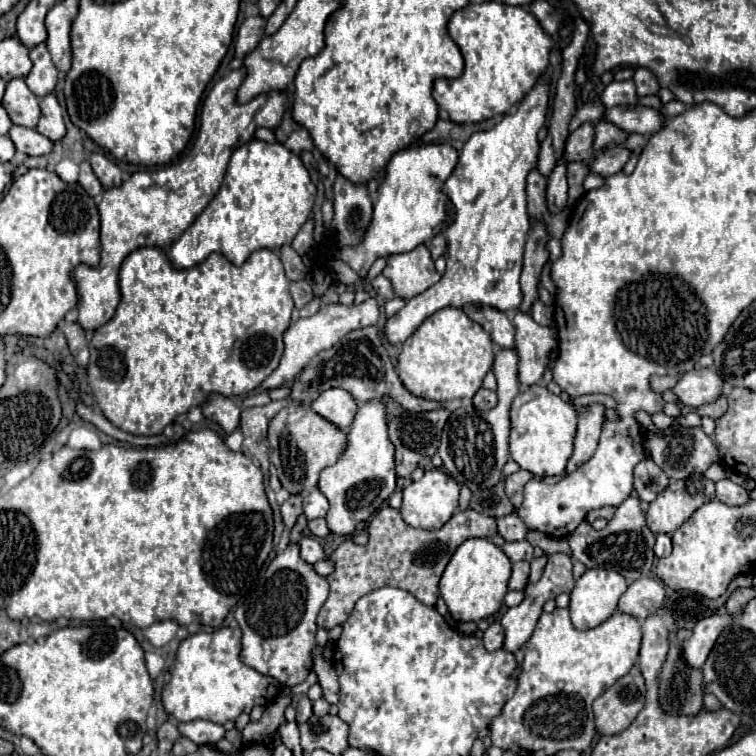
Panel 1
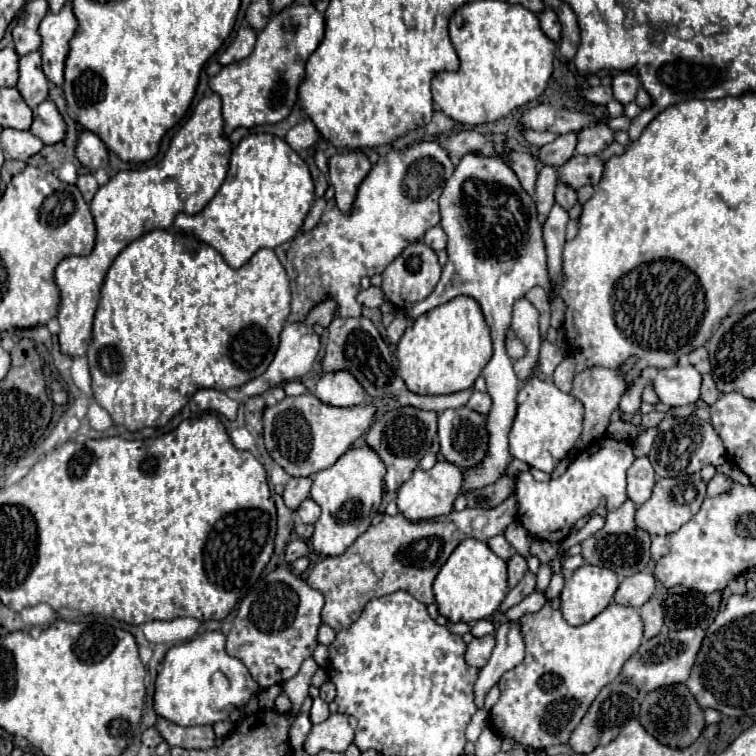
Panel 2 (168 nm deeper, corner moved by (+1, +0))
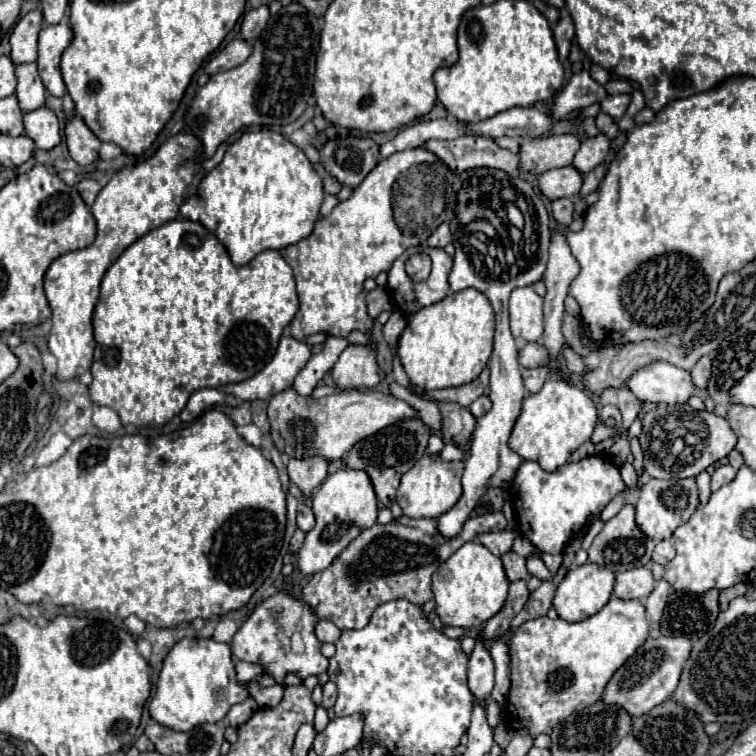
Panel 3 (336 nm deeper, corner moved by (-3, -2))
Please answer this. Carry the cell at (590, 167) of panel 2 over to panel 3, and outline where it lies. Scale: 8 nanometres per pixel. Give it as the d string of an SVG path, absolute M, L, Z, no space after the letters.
M574 166L566 168L556 168L540 174L538 178L538 188L548 200L558 200L558 198L570 198L580 192L582 186L582 174Z

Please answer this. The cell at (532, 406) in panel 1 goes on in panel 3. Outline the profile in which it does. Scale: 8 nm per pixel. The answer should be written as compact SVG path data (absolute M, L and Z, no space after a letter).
M546 380L538 394L524 398L522 412L510 434L510 448L524 460L538 462L544 470L554 472L568 462L580 444L590 440L596 426L598 408L584 390L564 380Z

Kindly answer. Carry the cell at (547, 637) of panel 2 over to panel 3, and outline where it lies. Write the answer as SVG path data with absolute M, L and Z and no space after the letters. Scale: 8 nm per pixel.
M616 596L610 598L610 602L596 612L594 616L582 620L582 622L566 622L562 618L550 620L548 616L540 616L534 620L524 622L516 634L510 640L510 670L512 670L512 686L508 694L506 710L510 716L508 726L518 728L530 728L534 736L538 734L550 734L552 728L562 720L568 718L590 704L598 702L602 698L602 692L612 678L612 674L644 644L648 636L650 620L646 616L646 610L640 600L620 600Z

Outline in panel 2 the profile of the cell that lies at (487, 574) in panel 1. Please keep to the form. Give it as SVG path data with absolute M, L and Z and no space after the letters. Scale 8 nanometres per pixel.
M466 538L464 542L460 542L434 580L434 596L440 614L446 616L450 622L470 624L488 618L498 610L506 594L506 562L500 556L496 556L486 542L480 542L476 538Z

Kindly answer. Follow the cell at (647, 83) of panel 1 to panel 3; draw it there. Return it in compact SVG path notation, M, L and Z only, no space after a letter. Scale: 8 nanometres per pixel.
M628 94L606 96L604 102L600 102L600 110L618 122L618 120L624 116L628 104L630 104L630 96L628 96Z

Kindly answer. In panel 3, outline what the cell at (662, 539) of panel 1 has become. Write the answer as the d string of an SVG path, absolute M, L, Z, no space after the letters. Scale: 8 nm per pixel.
M662 540L656 544L656 550L652 554L652 560L658 562L658 564L666 564L670 562L672 558L676 556L676 550L674 550L674 544L670 540Z

